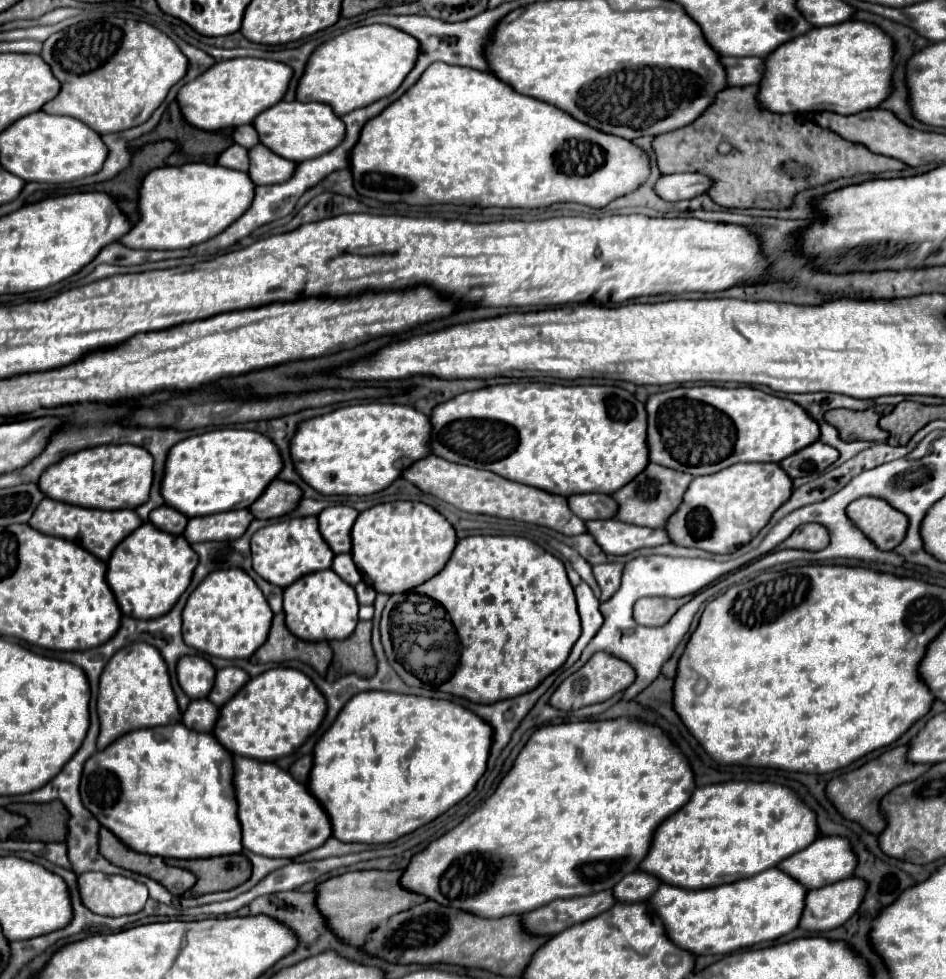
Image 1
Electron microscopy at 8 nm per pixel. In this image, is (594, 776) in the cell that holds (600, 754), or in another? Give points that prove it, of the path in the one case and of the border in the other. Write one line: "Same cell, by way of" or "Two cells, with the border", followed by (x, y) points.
Same cell, by way of (598, 765)

